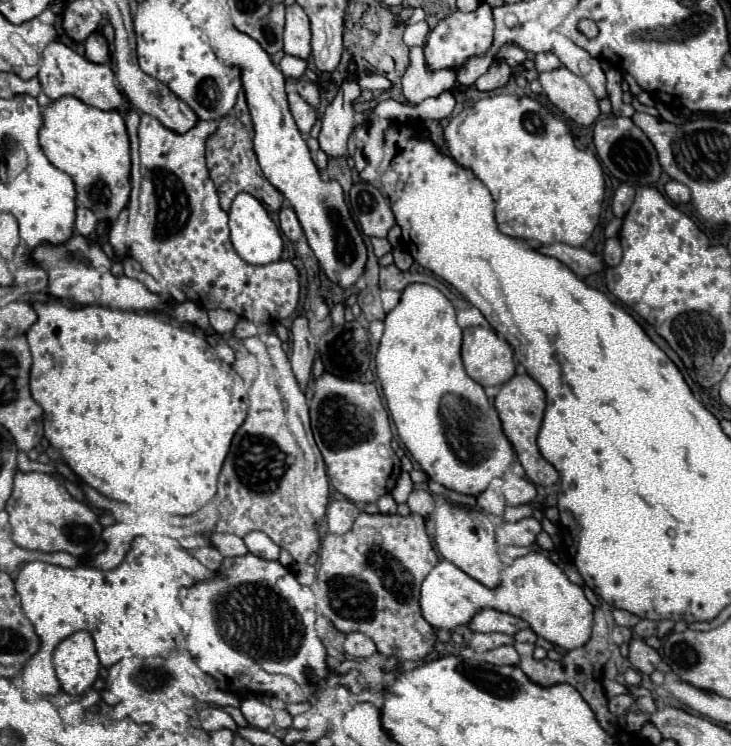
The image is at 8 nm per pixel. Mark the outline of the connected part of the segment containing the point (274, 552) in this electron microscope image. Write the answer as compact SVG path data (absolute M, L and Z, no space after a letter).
M250 531L246 537L244 537L244 543L248 547L250 553L256 553L258 557L264 557L264 559L278 559L278 553L280 553L280 547L262 531Z

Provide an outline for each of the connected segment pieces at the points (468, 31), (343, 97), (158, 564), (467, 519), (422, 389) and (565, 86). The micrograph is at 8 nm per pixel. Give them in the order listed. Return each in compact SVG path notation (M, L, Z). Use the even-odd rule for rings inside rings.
M482 1L476 11L462 13L454 11L448 19L442 19L428 35L428 41L424 45L424 55L426 63L432 71L438 69L456 69L456 65L462 65L470 55L480 55L486 53L492 45L494 35L494 19L492 19L492 7Z
M356 81L342 83L336 99L328 105L322 115L322 131L318 135L320 149L328 157L342 157L346 153L348 137L356 125L364 121L362 113L352 109L352 101L360 95L360 87Z
M136 537L132 543L132 549L128 551L126 559L112 571L100 571L88 565L78 565L74 569L56 567L42 561L31 561L24 564L16 577L16 591L22 601L22 609L26 617L32 621L38 637L42 639L40 651L24 665L22 669L22 689L26 695L50 695L60 691L60 683L56 679L56 673L52 669L52 651L54 647L66 639L68 635L76 631L88 631L96 643L98 659L104 667L112 667L122 657L168 657L168 653L174 649L174 645L156 645L174 641L180 631L176 619L174 619L174 607L178 607L178 575L172 571L172 563L166 557L166 553L156 551L156 545L152 545L146 537Z
M440 503L434 511L434 525L436 525L436 547L446 561L454 563L464 573L468 573L470 577L474 577L476 581L480 581L490 589L500 583L502 563L498 559L496 533L494 533L496 527L488 515L450 503Z
M414 283L402 291L398 305L386 313L384 325L384 335L376 355L376 373L400 441L432 481L464 495L482 493L494 477L502 477L510 469L516 455L502 433L494 405L488 403L484 389L464 371L460 359L462 329L456 323L454 306L436 287Z
M560 67L556 71L540 73L540 83L548 99L578 125L592 125L600 117L596 95L588 83L570 69Z

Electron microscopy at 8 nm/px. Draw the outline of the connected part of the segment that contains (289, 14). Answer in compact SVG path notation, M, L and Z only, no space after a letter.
M290 5L286 9L286 27L284 27L284 53L300 59L310 55L310 21L300 5Z

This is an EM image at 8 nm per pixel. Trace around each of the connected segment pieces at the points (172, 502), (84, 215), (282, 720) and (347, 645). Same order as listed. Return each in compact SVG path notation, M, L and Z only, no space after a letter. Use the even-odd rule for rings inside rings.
M34 301L30 303L36 311L38 319L28 329L28 345L32 353L32 371L30 371L30 391L34 401L44 409L44 437L50 441L54 449L58 449L68 463L68 467L82 477L82 481L102 495L128 503L138 505L142 509L154 509L168 515L192 515L198 505L208 503L216 495L216 479L222 469L222 463L228 455L230 443L238 427L244 423L248 411L248 393L244 387L242 377L224 361L220 361L212 351L212 345L198 333L180 327L172 321L158 319L154 313L138 313L138 311L116 311L108 307L70 307L62 301Z
M82 205L76 209L76 223L74 223L74 231L76 233L92 235L96 231L96 223L98 223L98 219L90 209L86 209Z
M276 709L274 711L274 725L282 727L282 729L290 729L292 725L292 715L286 709Z
M348 633L346 639L344 639L344 651L350 655L350 657L360 657L360 659L366 659L370 655L376 653L376 645L374 641L364 635L364 633Z

